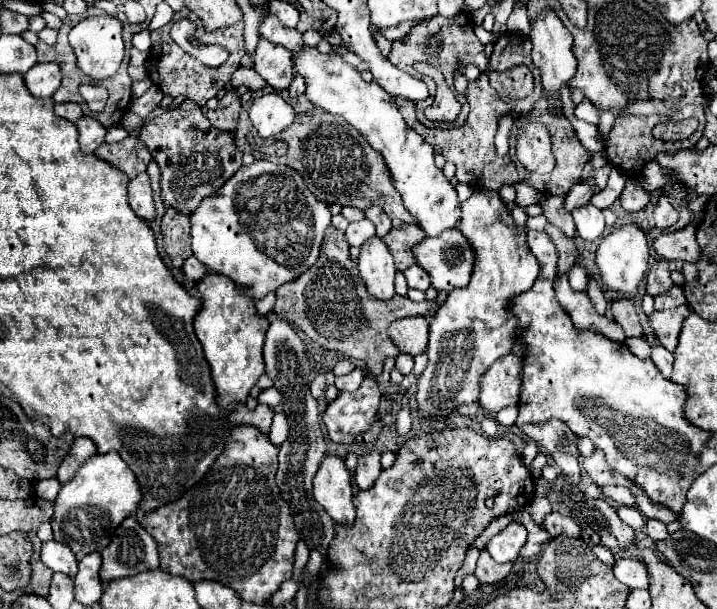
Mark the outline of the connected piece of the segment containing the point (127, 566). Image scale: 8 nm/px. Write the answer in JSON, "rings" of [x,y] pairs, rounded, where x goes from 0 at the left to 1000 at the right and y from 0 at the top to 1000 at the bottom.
{"rings":[[[185,846],[163,865],[160,878],[155,882],[155,892],[141,905],[141,915],[141,954],[155,954],[208,934],[222,934],[219,892],[191,859]]]}

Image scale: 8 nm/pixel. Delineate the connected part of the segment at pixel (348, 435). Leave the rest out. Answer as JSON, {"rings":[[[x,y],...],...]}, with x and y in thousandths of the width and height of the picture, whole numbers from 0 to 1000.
{"rings":[[[509,619],[503,635],[492,645],[473,645],[450,678],[450,691],[462,724],[490,731],[495,718],[526,691],[531,642],[523,622]]]}

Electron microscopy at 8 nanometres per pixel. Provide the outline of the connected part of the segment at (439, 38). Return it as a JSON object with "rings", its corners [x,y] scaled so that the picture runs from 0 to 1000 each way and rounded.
{"rings":[[[607,25],[604,31],[598,31],[590,41],[579,41],[562,64],[548,67],[545,87],[543,87],[543,100],[556,110],[556,113],[576,113],[576,107],[582,100],[596,100],[604,110],[609,110],[623,136],[632,143],[632,130],[635,130],[635,113],[643,103],[649,107],[662,107],[671,113],[671,120],[679,120],[682,110],[682,94],[674,84],[674,74],[668,71],[668,64],[660,54],[660,38],[651,25],[637,25],[635,31],[623,31],[615,25]]]}

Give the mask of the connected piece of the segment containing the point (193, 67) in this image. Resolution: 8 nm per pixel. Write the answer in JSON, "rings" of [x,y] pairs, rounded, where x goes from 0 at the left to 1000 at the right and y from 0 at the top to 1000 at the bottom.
{"rings":[[[241,33],[230,44],[211,51],[213,74],[211,74],[211,84],[208,84],[208,94],[205,94],[205,120],[208,120],[211,133],[227,149],[227,156],[236,156],[241,163],[247,163],[252,156],[252,159],[261,159],[261,163],[272,166],[278,176],[283,176],[294,159],[303,156],[305,146],[311,146],[322,133],[322,123],[333,113],[333,100],[336,100],[336,94],[342,87],[339,38],[331,38],[328,44],[317,44],[317,84],[319,84],[319,94],[305,110],[289,110],[289,107],[278,103],[275,97],[269,97],[266,90],[261,90],[236,61],[240,41]]]}

